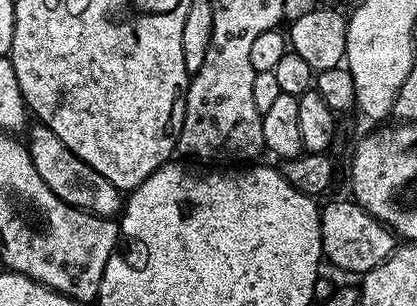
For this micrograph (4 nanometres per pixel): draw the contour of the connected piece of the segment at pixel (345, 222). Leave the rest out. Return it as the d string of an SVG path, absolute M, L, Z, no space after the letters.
M355 200L332 201L328 206L323 206L320 215L320 234L324 257L332 265L345 269L348 273L363 275L369 273L386 260L398 248L397 238L387 225L374 219Z

